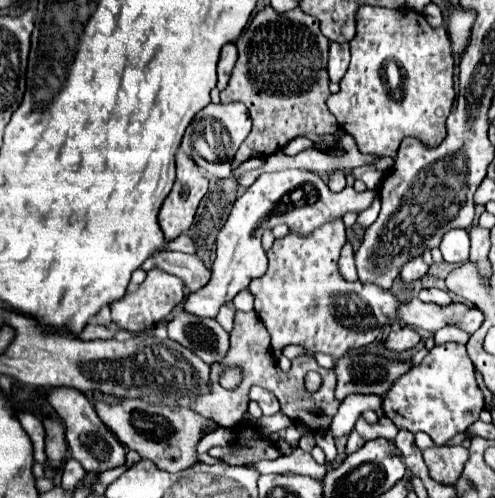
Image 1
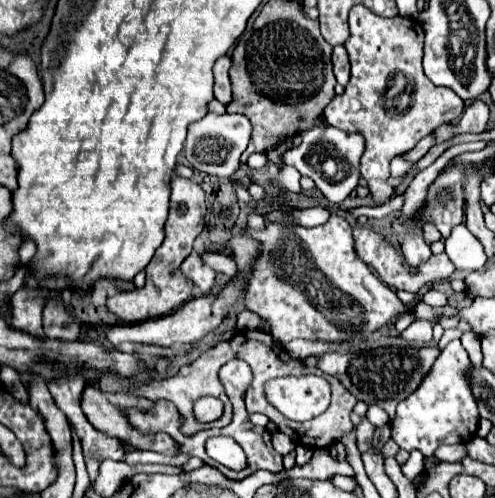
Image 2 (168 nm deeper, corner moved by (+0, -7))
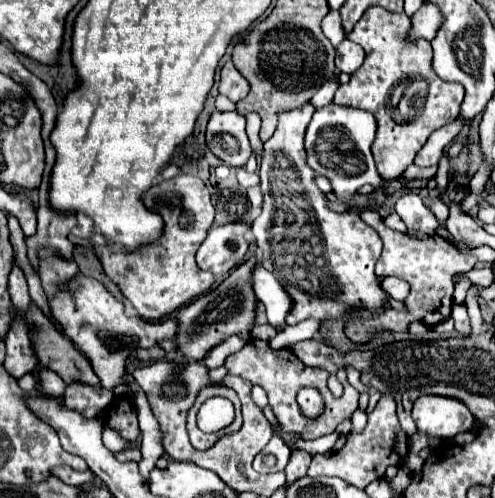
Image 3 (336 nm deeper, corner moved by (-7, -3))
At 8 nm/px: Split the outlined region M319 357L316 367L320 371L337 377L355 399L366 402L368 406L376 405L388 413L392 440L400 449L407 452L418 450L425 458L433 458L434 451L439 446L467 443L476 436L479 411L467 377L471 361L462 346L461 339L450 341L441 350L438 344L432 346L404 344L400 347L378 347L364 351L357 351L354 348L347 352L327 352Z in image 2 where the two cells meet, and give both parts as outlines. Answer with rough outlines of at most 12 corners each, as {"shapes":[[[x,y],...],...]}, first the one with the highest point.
{"shapes":[[[461,339],[441,349],[397,405],[400,449],[433,458],[476,436],[479,411]],[[404,344],[327,352],[316,367],[393,426],[441,353]]]}

